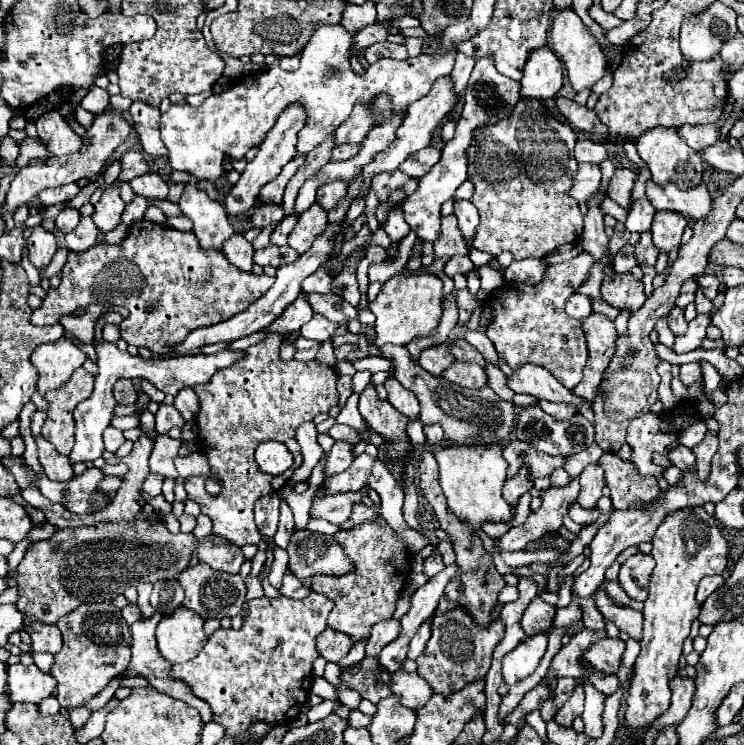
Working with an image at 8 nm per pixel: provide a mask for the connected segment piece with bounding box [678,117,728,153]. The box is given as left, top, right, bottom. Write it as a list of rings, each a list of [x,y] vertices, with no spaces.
[[[728,117],[720,119],[718,123],[712,123],[712,125],[698,125],[698,127],[680,127],[680,137],[698,153],[702,153],[706,147],[714,145],[716,139],[720,137],[720,127],[724,125]]]

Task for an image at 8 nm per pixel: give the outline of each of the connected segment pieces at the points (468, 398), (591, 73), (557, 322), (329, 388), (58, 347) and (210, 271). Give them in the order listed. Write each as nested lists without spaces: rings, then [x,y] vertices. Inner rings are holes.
[[[384,345],[380,347],[380,357],[392,361],[394,377],[420,401],[420,421],[424,425],[438,423],[444,429],[444,435],[450,443],[498,443],[508,441],[510,431],[514,431],[516,409],[512,403],[502,401],[492,389],[466,389],[454,383],[448,383],[444,377],[430,375],[424,371],[402,345]]]
[[[560,9],[552,15],[552,27],[554,27],[554,43],[552,49],[564,61],[568,79],[576,91],[590,89],[606,71],[606,55],[600,51],[600,43],[596,43],[596,37],[584,27],[582,19],[572,9]]]
[[[582,251],[572,261],[548,265],[542,283],[538,285],[518,283],[494,293],[494,297],[488,301],[494,309],[494,319],[486,335],[512,369],[516,369],[520,363],[534,363],[548,369],[564,387],[576,387],[576,383],[582,379],[588,349],[582,323],[568,317],[564,305],[576,287],[584,283],[592,263],[594,259]]]
[[[268,333],[266,339],[250,345],[244,351],[244,359],[240,359],[240,363],[224,367],[216,371],[208,383],[192,387],[200,401],[200,411],[196,417],[200,427],[198,443],[204,447],[208,463],[212,467],[210,477],[220,481],[222,493],[218,497],[208,495],[204,489],[204,477],[190,477],[184,487],[188,491],[188,497],[200,503],[202,513],[212,519],[212,533],[238,547],[244,547],[246,543],[258,545],[262,535],[254,523],[254,503],[260,497],[282,489],[290,479],[294,467],[302,465],[300,445],[294,437],[296,427],[310,421],[314,415],[328,413],[330,407],[338,403],[336,369],[320,361],[282,361],[282,341],[284,335]],[[262,441],[284,443],[294,455],[292,469],[282,475],[262,473],[253,458],[254,451]]]
[[[68,337],[58,339],[56,343],[38,345],[30,357],[32,365],[38,369],[38,393],[44,395],[50,389],[58,389],[64,381],[70,379],[74,369],[82,367],[86,355],[80,347]]]
[[[146,219],[130,225],[128,237],[120,245],[108,245],[106,241],[96,243],[84,253],[68,253],[68,263],[62,267],[62,283],[56,291],[48,291],[42,307],[32,313],[32,323],[36,325],[54,325],[62,315],[70,315],[74,309],[88,307],[94,303],[114,303],[122,305],[130,311],[130,315],[122,321],[120,331],[122,339],[134,347],[146,347],[154,355],[168,355],[170,345],[178,345],[186,339],[186,335],[194,329],[216,325],[232,315],[244,311],[250,303],[260,299],[274,283],[274,277],[268,275],[254,275],[236,269],[222,251],[204,251],[196,243],[196,235],[176,231],[168,225],[150,223]],[[132,263],[138,267],[142,277],[142,285],[132,279]]]

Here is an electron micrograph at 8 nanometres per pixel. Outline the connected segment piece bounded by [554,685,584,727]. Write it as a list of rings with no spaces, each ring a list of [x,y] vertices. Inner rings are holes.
[[[578,685],[572,693],[572,697],[564,703],[564,707],[560,709],[560,713],[554,717],[554,721],[562,727],[572,727],[572,721],[576,717],[580,717],[584,711],[584,691],[582,691],[582,685]]]

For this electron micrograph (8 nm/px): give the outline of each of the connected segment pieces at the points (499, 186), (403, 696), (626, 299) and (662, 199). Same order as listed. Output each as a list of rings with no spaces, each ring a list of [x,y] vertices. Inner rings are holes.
[[[520,97],[508,119],[502,119],[502,123],[496,125],[478,127],[476,139],[472,139],[472,147],[468,149],[468,179],[474,183],[476,191],[470,201],[480,213],[480,225],[474,237],[474,247],[478,251],[492,253],[494,257],[502,251],[510,251],[516,261],[532,257],[542,259],[556,247],[580,237],[582,213],[568,193],[578,169],[578,163],[572,157],[574,145],[574,129],[558,121],[540,99]]]
[[[404,669],[392,675],[392,693],[400,697],[400,703],[408,709],[418,709],[428,703],[432,697],[432,689],[426,679],[418,673],[406,673]]]
[[[614,273],[612,279],[604,279],[600,287],[602,299],[616,309],[630,309],[633,313],[646,301],[644,287],[632,275]]]
[[[648,179],[646,197],[654,205],[654,209],[676,211],[690,219],[706,217],[712,207],[712,197],[706,189],[706,183],[700,183],[698,187],[690,187],[690,189],[680,189],[672,183],[662,187],[662,185],[656,185],[652,179]]]

